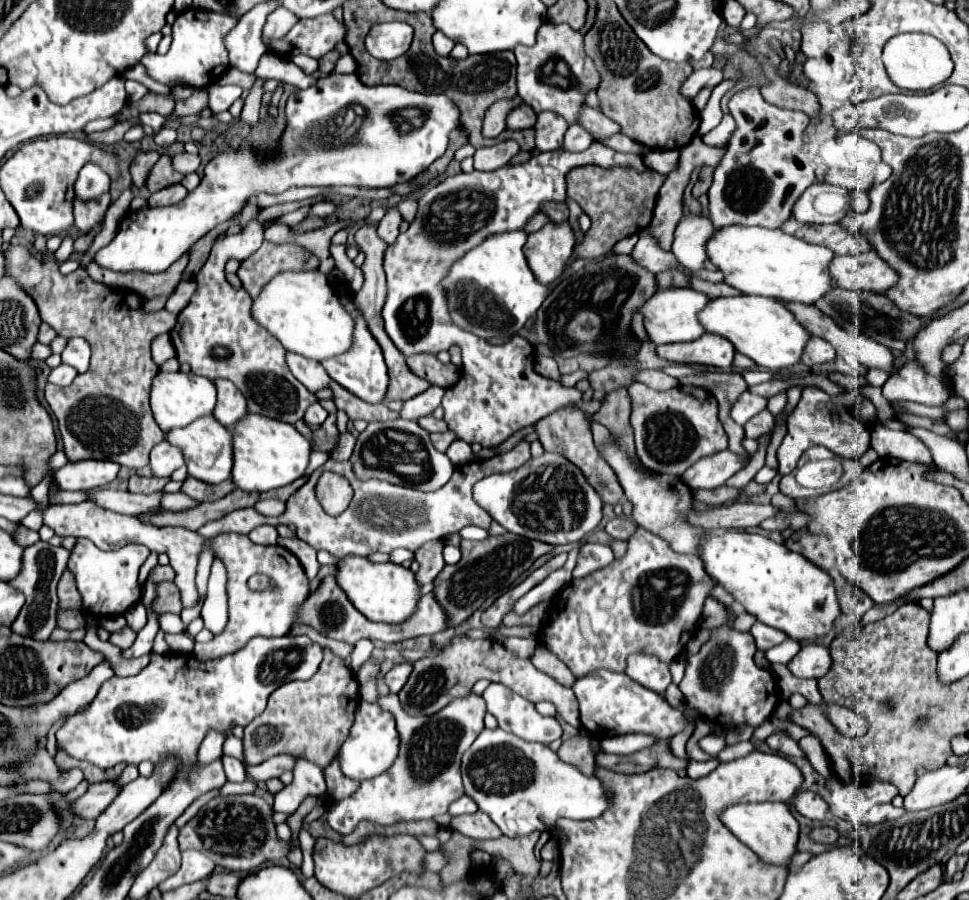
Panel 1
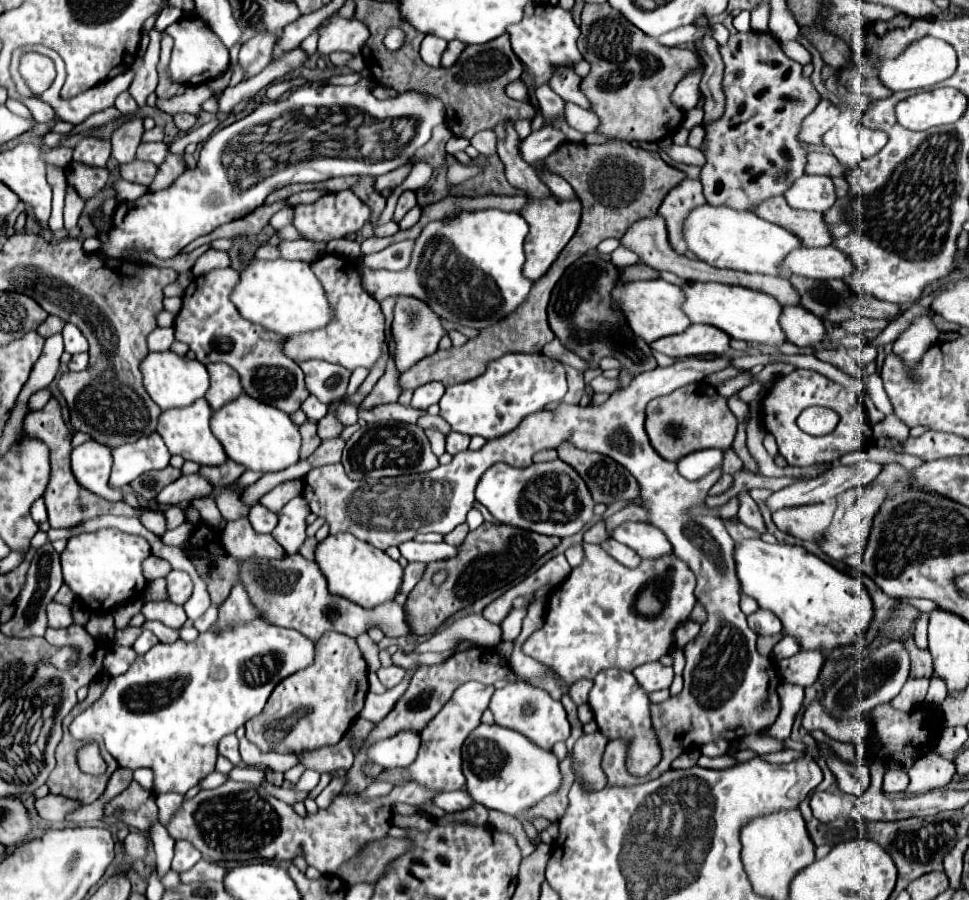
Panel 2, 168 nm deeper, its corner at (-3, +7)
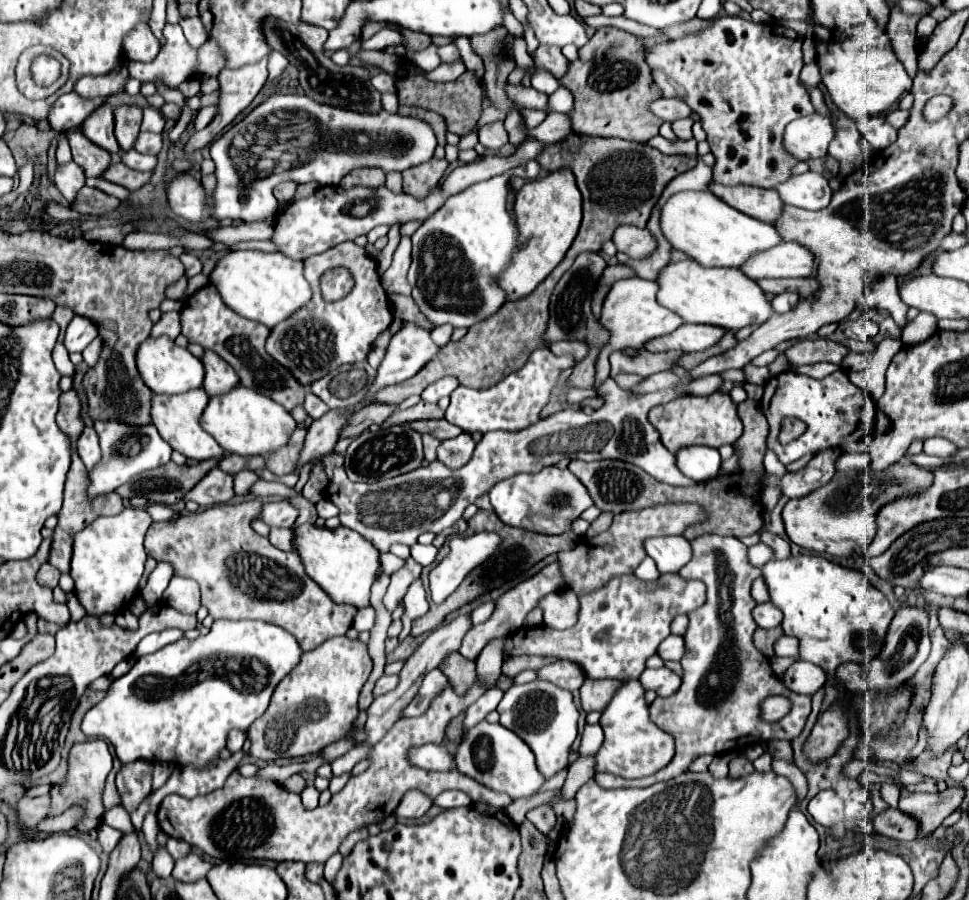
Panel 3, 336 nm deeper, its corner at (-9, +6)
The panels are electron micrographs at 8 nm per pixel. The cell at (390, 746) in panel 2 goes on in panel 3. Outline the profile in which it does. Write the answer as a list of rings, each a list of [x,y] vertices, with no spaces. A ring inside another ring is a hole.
[[[434,743],[408,749],[408,763],[420,769],[428,769],[428,771],[454,769],[454,757],[450,757],[450,753],[444,751],[444,747],[434,745]]]

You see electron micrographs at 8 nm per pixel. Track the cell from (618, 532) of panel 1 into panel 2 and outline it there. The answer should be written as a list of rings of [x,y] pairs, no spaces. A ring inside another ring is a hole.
[[[622,524],[618,530],[614,530],[614,540],[630,546],[640,554],[640,558],[662,558],[672,554],[672,544],[664,536],[664,532],[652,524]]]

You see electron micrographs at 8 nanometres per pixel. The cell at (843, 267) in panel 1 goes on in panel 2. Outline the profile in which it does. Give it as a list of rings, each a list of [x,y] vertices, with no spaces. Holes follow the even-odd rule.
[[[800,246],[792,250],[780,264],[788,274],[806,276],[816,280],[830,280],[830,278],[844,278],[854,272],[854,264],[834,246],[824,248],[806,248]]]

